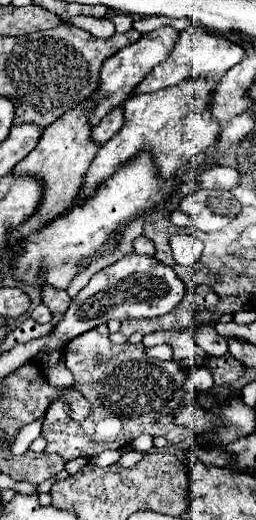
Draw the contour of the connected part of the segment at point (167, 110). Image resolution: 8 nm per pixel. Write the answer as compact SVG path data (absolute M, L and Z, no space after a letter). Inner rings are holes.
M192 77L188 81L182 81L180 85L160 89L156 93L130 95L124 101L124 127L100 147L76 199L80 201L92 195L100 181L106 181L118 165L122 165L128 157L134 157L140 149L150 149L154 153L156 165L160 167L160 175L166 179L172 177L182 165L190 163L194 157L204 153L216 141L222 129L220 121L212 117L214 83L216 81L212 77Z

